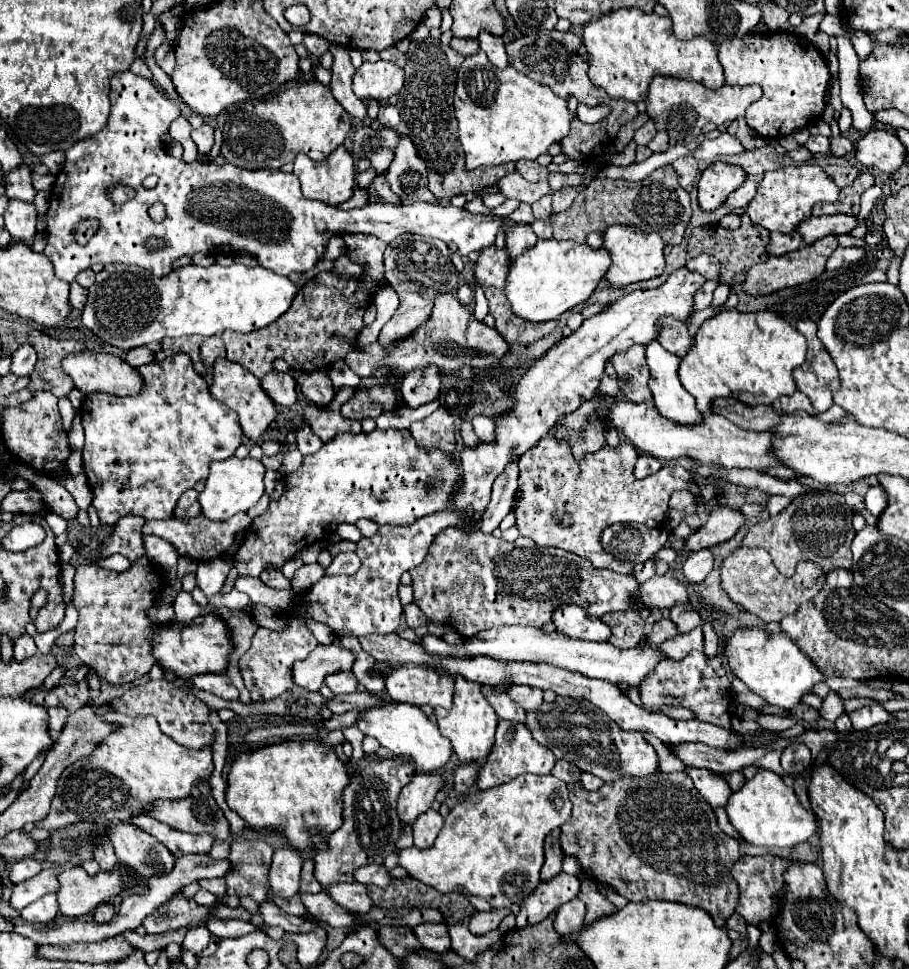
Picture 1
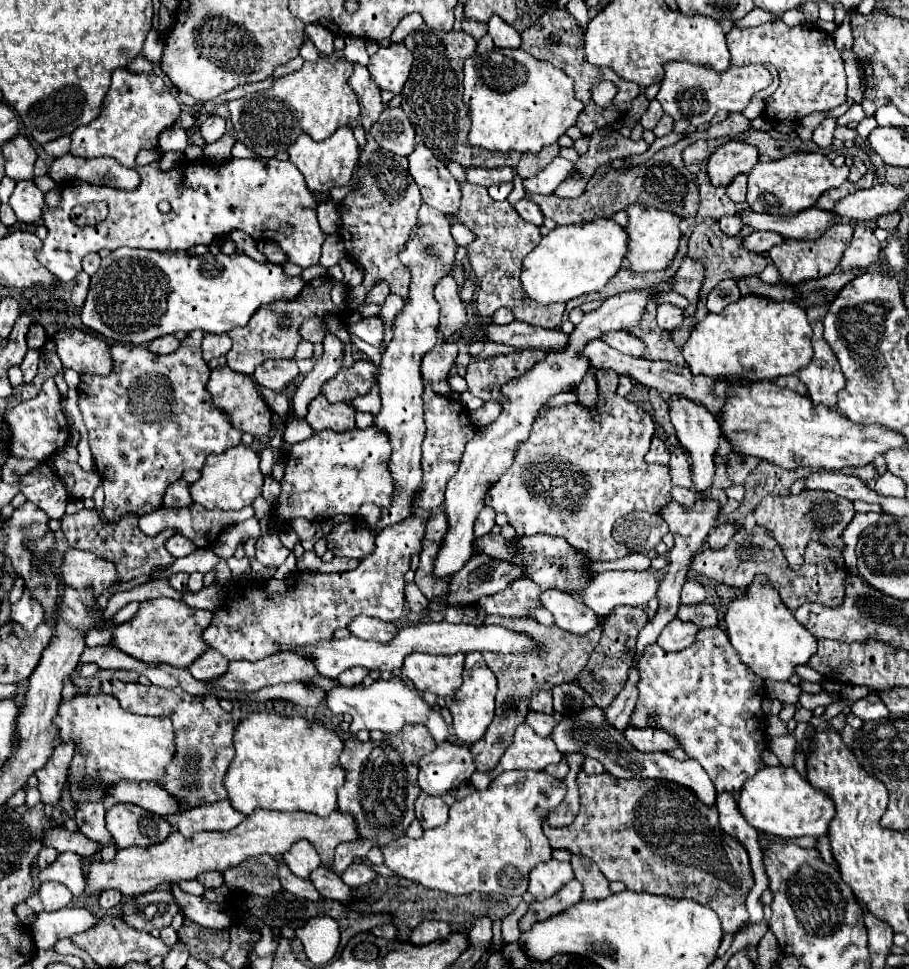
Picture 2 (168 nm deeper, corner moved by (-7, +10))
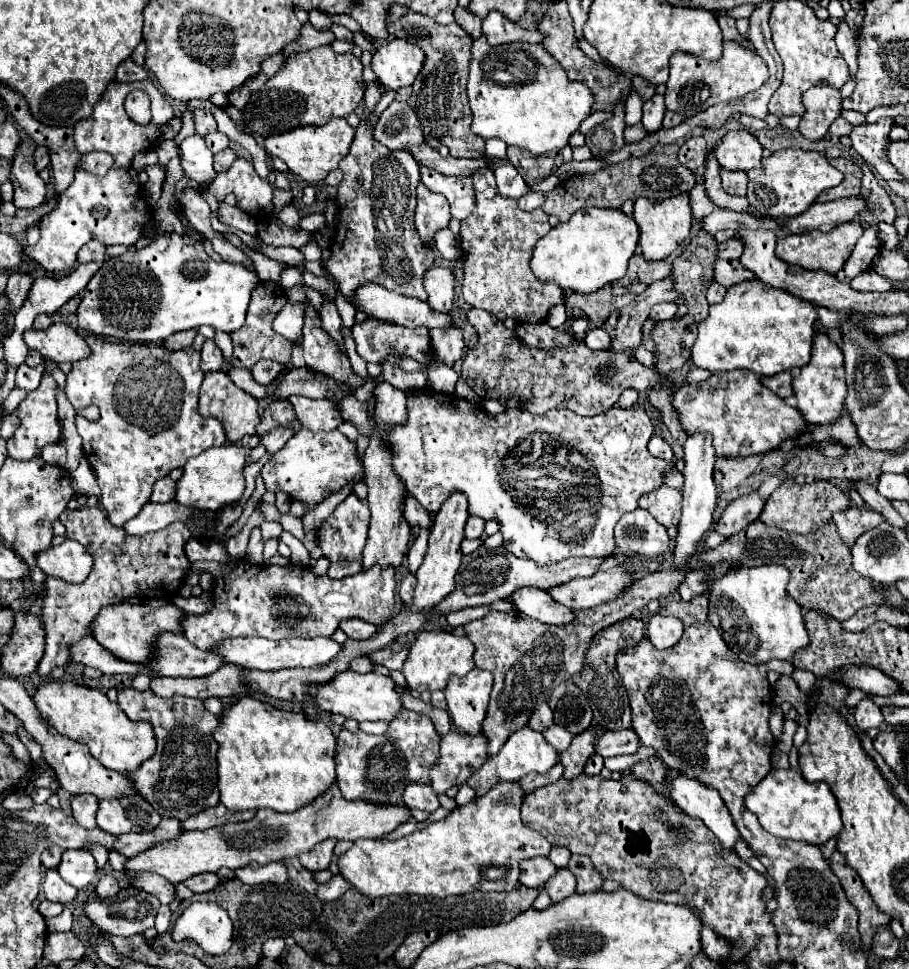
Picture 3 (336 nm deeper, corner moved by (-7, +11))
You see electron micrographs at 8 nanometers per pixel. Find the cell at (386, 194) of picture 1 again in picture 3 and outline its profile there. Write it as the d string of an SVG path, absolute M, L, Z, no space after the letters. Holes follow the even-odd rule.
M366 82L364 118L356 128L350 154L342 160L344 178L338 186L338 220L334 224L332 254L324 268L340 282L344 298L352 298L360 284L380 284L402 296L426 300L424 274L434 264L430 248L422 248L422 240L414 230L416 186L420 184L418 162L406 150L390 150L374 140L370 116L380 100L380 82Z

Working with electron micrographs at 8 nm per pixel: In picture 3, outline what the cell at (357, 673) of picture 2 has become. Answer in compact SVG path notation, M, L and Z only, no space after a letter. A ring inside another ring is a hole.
M360 656L360 658L354 658L352 662L350 662L350 666L348 666L350 670L354 670L354 672L358 672L358 674L366 674L366 672L370 672L372 668L374 668L374 664L368 660L368 658L364 658L364 656Z

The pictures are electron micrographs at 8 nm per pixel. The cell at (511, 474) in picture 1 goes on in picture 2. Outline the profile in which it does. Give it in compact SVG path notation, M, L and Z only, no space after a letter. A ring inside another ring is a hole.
M482 509L476 517L476 523L474 523L474 537L482 537L482 535L488 535L490 529L494 527L494 509Z

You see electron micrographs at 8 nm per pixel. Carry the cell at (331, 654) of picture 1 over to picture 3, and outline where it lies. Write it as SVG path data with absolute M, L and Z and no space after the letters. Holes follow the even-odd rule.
M230 664L222 666L218 672L202 678L154 678L150 684L150 690L158 696L190 696L206 700L210 696L240 696L248 694L250 688L242 684L242 672L248 672L246 668L234 668Z

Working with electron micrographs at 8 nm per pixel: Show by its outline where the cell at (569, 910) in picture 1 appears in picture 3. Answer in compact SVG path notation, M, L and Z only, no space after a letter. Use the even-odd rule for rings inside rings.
M560 868L556 876L550 878L550 882L544 886L544 890L548 892L552 904L562 902L564 898L572 896L576 892L576 880L574 874L568 868Z

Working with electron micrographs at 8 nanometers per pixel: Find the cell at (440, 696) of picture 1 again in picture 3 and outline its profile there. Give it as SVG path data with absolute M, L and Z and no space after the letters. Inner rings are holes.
M422 630L418 632L418 638L410 646L410 654L406 658L402 672L406 676L408 686L416 692L444 690L450 676L464 676L474 668L472 654L474 654L474 644L466 636L458 638L452 632L444 630L434 630L434 632Z

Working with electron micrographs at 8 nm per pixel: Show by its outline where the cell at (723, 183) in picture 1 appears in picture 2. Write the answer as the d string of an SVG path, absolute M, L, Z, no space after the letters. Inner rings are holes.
M728 141L720 145L710 161L708 161L708 175L714 185L728 185L734 175L748 173L752 165L758 161L758 149L742 143L742 141Z

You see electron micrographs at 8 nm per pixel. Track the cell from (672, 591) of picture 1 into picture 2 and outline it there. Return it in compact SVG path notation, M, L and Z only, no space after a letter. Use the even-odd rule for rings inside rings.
M606 571L574 595L588 605L598 617L606 617L618 605L646 607L656 597L658 581L652 571Z

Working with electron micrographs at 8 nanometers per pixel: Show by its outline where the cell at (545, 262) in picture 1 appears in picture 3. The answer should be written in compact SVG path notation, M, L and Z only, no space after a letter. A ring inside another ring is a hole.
M612 208L578 210L570 222L558 224L538 240L530 268L542 282L554 282L566 292L592 294L626 274L628 260L638 244L638 224Z

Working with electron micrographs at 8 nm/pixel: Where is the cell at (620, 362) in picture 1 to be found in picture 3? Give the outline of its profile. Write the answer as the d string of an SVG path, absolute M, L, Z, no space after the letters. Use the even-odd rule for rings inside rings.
M590 328L590 330L586 332L584 344L586 344L590 350L608 350L610 344L612 344L612 338L610 338L610 334L608 334L604 328Z

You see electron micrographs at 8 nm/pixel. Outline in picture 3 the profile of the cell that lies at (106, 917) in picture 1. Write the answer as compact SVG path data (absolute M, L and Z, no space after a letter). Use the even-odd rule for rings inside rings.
M106 874L104 878L100 878L98 880L98 884L96 884L96 896L98 898L112 898L112 896L116 896L120 892L120 886L118 886L118 880L112 876L112 874Z

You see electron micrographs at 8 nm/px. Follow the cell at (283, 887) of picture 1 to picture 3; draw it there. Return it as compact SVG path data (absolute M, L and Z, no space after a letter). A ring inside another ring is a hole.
M324 840L320 844L316 844L310 852L304 852L300 854L300 864L310 870L312 874L320 872L320 870L326 870L330 866L330 860L332 860L332 850L334 850L336 842L334 840Z

